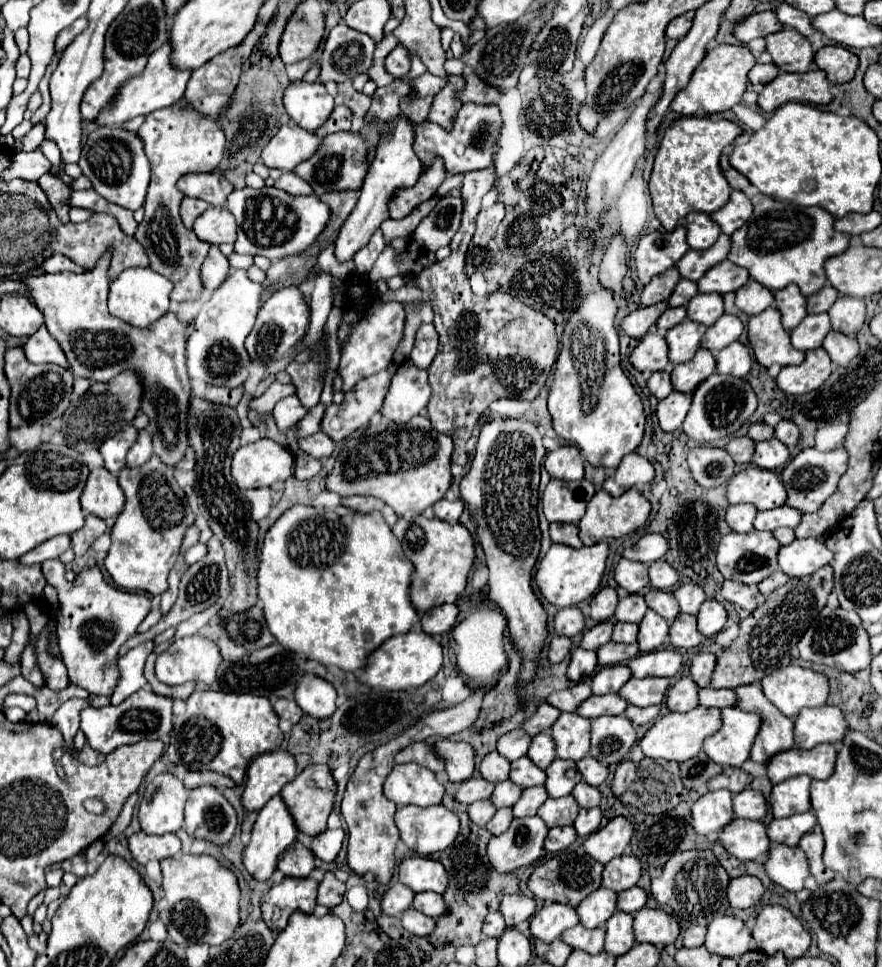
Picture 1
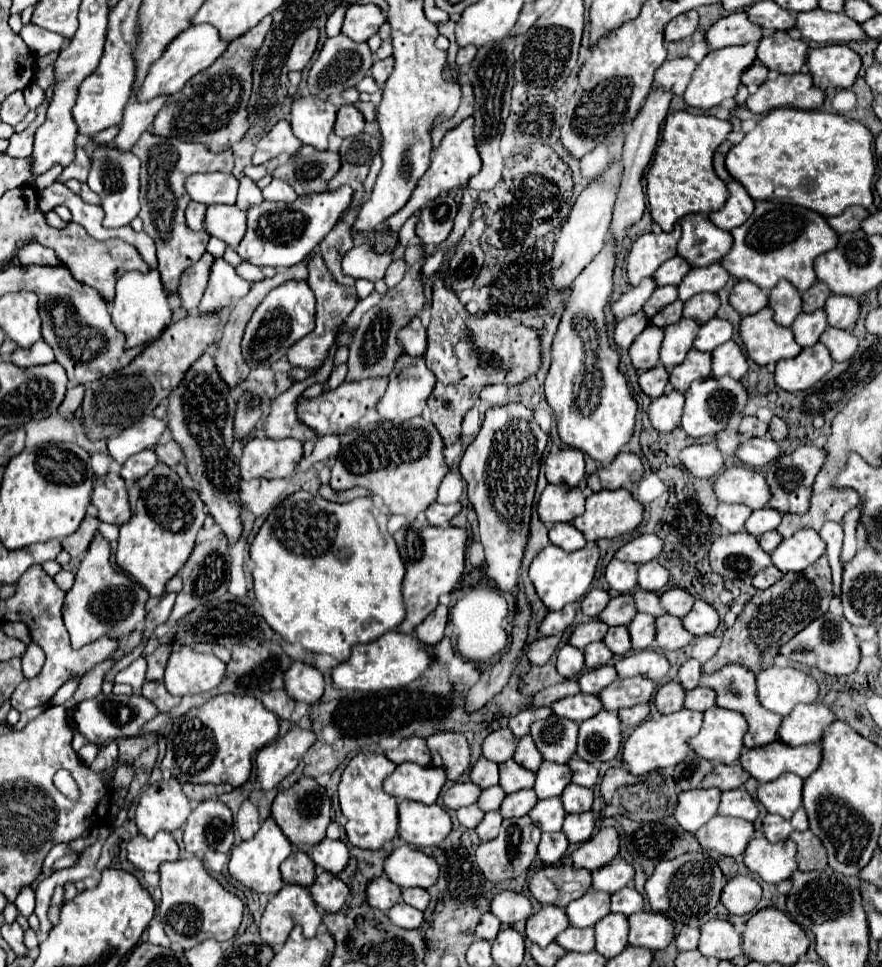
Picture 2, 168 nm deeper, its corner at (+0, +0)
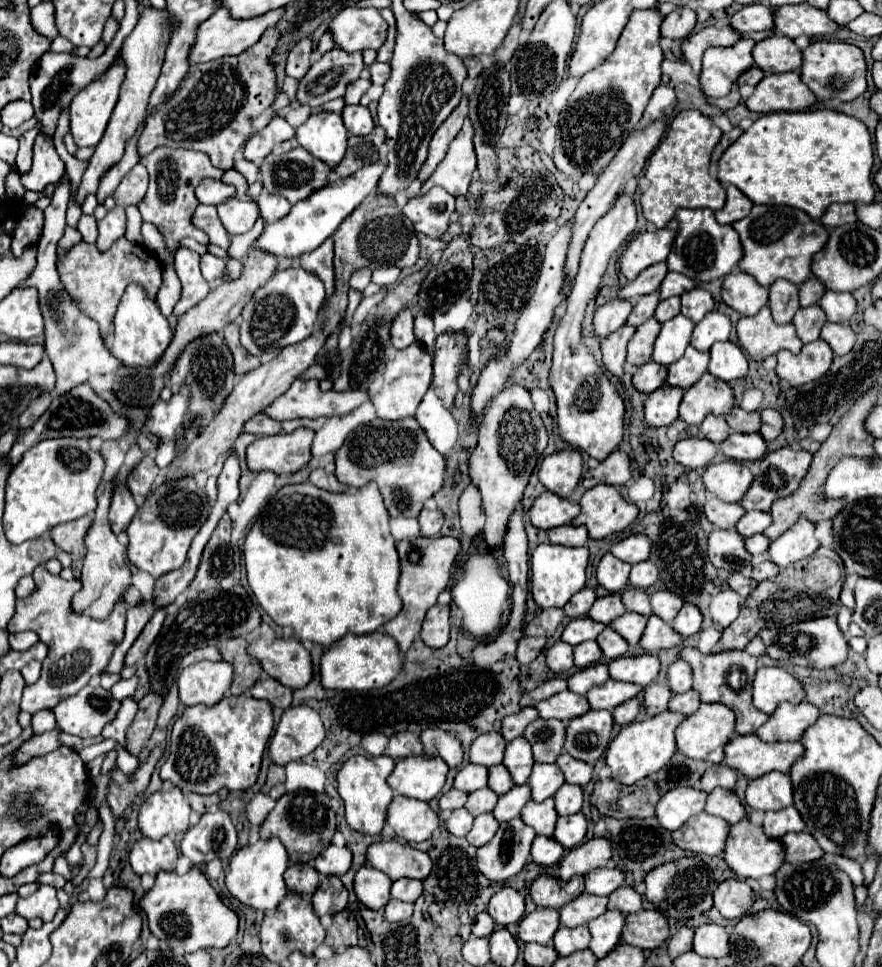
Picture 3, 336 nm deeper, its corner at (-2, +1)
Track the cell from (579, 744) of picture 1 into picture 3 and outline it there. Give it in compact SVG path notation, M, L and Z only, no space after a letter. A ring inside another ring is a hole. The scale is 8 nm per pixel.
M541 720L531 722L523 736L533 748L535 762L555 762L563 750L563 732L565 724L561 720Z

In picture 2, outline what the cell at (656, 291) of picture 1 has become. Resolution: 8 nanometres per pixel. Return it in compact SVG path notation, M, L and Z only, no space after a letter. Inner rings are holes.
M647 277L645 281L641 281L641 285L631 287L615 305L613 305L613 313L617 317L617 321L635 315L637 311L643 309L643 305L647 303L647 299L653 295L653 291L657 289L657 283L653 281L653 277Z

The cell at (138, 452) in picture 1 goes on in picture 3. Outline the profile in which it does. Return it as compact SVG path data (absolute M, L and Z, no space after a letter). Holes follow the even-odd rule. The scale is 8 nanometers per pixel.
M145 456L139 462L139 466L131 472L131 476L127 478L127 488L137 502L143 502L149 496L157 474L159 474L159 468L151 456Z

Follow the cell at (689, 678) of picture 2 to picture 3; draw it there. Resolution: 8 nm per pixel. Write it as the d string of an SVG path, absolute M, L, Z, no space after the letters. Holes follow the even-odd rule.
M683 660L673 662L667 670L667 682L673 694L683 694L691 690L691 668Z

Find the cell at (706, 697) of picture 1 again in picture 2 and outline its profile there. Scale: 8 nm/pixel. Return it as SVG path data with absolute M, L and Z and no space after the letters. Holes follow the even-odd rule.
M697 687L697 689L691 689L687 691L687 697L685 697L685 707L693 709L693 711L707 711L711 707L717 705L717 693L713 689L707 689L707 687Z

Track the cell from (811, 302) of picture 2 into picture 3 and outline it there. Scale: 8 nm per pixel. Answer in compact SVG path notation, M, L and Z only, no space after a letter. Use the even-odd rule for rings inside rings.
M811 276L809 280L805 280L799 286L799 304L801 306L813 306L819 302L823 292L825 292L825 286L815 276Z

